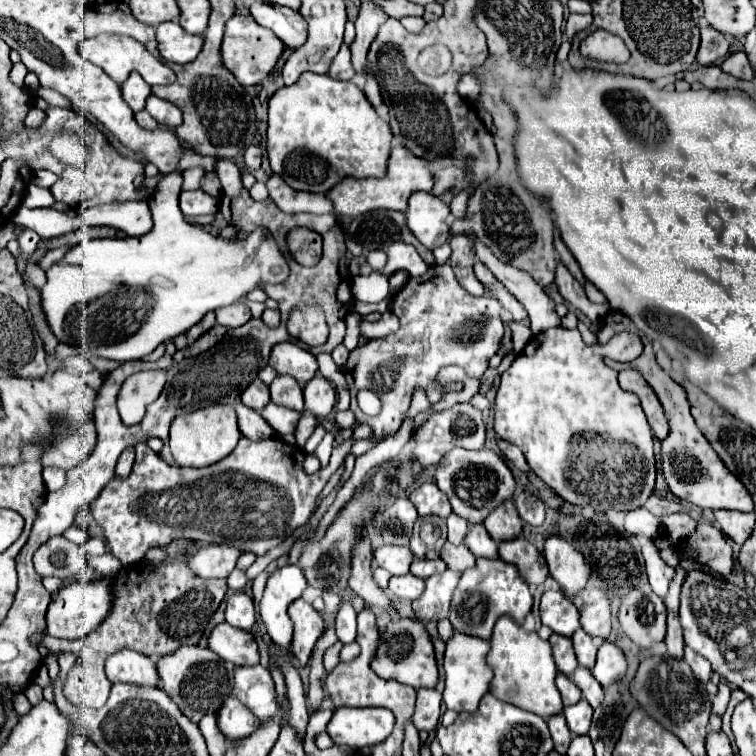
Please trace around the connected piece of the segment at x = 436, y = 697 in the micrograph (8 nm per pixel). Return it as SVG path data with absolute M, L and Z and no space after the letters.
M420 688L418 690L418 700L416 700L416 712L414 712L414 726L416 730L426 730L432 732L438 724L440 718L440 704L442 704L442 694L434 688Z

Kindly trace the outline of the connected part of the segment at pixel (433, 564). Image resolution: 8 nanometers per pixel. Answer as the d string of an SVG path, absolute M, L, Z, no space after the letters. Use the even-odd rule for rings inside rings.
M416 558L410 566L410 572L422 580L430 578L432 574L442 574L444 570L446 570L446 564L440 558L436 558L436 560L418 560Z

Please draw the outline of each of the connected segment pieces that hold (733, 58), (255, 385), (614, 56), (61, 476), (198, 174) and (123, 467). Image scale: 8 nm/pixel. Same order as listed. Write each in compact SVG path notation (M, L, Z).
M744 52L730 54L730 56L722 62L722 70L724 70L726 74L736 76L736 78L746 78L746 58L744 58Z
M258 378L242 392L242 404L246 404L248 408L252 408L256 412L262 412L268 402L270 402L270 390Z
M606 30L592 32L580 44L580 54L584 58L592 58L600 62L614 62L614 64L624 64L630 58L630 52L626 50L624 42Z
M48 466L44 470L44 482L46 482L48 492L56 492L56 490L60 490L66 484L66 472L60 470L60 468Z
M202 168L184 170L184 190L198 190L198 188L202 188L204 178L206 178L206 172Z
M126 448L120 458L118 458L118 464L116 464L116 474L118 476L128 476L130 470L132 470L132 464L134 464L134 448Z

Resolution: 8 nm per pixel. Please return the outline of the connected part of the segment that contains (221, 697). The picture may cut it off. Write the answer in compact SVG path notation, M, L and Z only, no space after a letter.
M182 646L174 654L160 658L158 674L162 680L162 690L192 722L200 722L206 714L216 714L222 702L232 694L234 686L234 664L222 660L212 650L200 646Z

